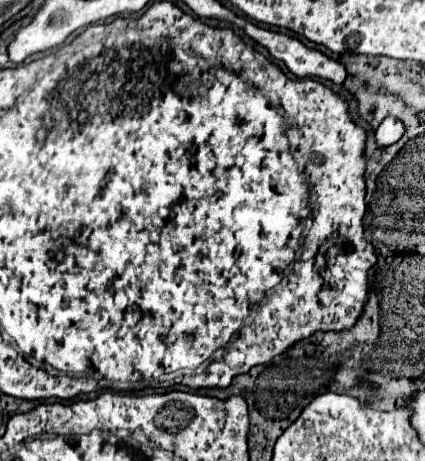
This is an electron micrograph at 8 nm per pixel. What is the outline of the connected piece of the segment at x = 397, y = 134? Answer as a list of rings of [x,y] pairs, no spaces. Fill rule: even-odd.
[[[384,118],[382,124],[376,130],[376,140],[380,146],[388,146],[388,144],[396,144],[402,136],[404,136],[406,128],[402,126],[402,122],[398,118]]]

